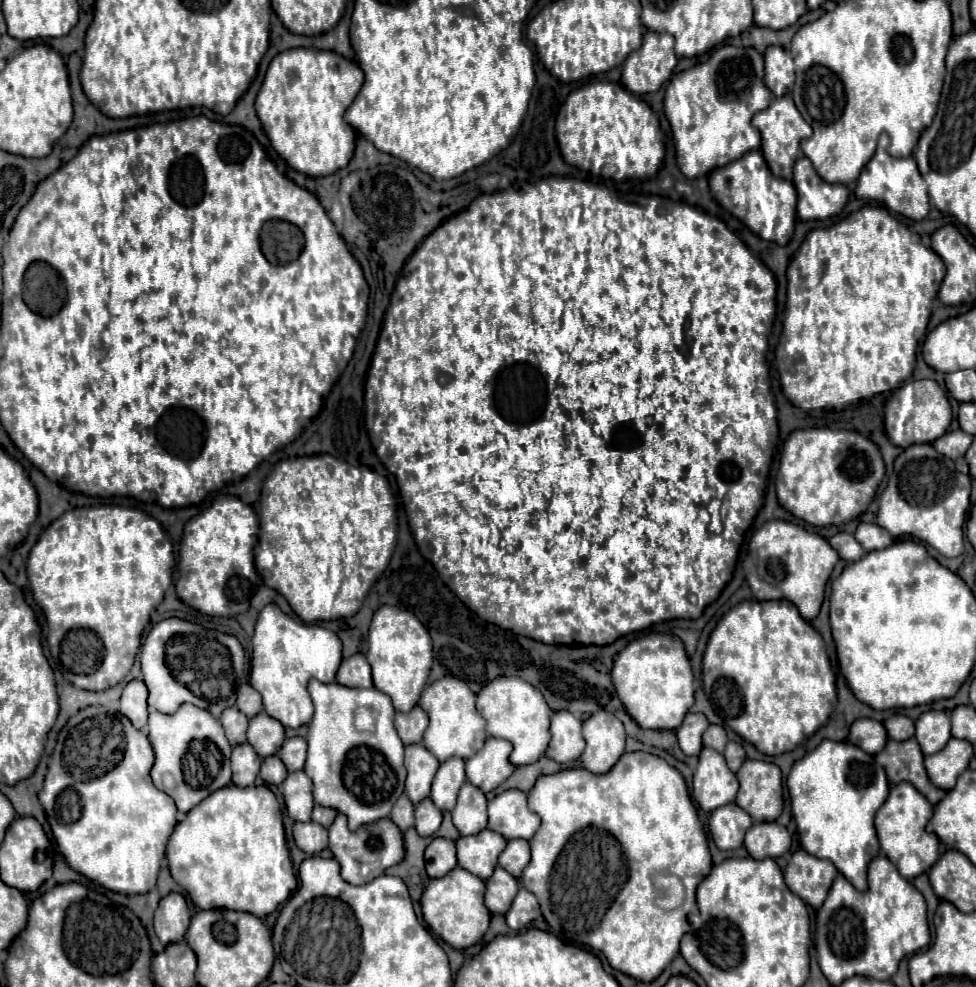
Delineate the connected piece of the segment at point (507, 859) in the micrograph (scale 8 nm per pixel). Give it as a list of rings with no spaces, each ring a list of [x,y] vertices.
[[[510,839],[498,859],[498,865],[504,867],[510,875],[514,875],[518,879],[522,875],[524,867],[528,865],[528,859],[530,859],[528,841],[526,839]]]

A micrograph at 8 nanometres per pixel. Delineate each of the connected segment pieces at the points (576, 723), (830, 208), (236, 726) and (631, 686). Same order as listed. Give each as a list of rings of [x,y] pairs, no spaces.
[[[556,711],[550,725],[550,745],[546,757],[556,763],[570,763],[580,759],[586,743],[582,739],[582,721],[568,711]]]
[[[806,157],[796,161],[792,183],[798,191],[798,217],[802,221],[816,221],[838,215],[850,197],[850,191],[844,185],[826,183],[820,179],[810,159]]]
[[[228,707],[228,711],[224,711],[224,715],[220,717],[220,723],[222,723],[222,727],[226,731],[226,737],[228,737],[228,743],[232,747],[246,741],[248,717],[240,715],[240,711],[236,711],[236,707]]]
[[[648,633],[630,641],[614,659],[612,683],[626,713],[642,729],[674,731],[694,703],[694,675],[690,661],[682,641],[670,633]]]

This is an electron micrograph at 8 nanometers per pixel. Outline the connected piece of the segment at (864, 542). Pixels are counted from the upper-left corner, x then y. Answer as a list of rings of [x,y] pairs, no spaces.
[[[860,523],[854,537],[856,537],[856,541],[862,545],[862,549],[866,553],[886,549],[886,547],[892,545],[892,537],[888,535],[888,531],[884,531],[876,523]]]

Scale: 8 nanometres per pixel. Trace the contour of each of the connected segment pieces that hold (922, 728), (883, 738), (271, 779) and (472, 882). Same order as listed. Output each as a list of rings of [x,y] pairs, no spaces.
[[[926,711],[916,721],[916,741],[924,755],[944,749],[950,737],[950,715],[946,711]]]
[[[858,719],[850,727],[848,741],[870,755],[876,755],[884,749],[888,741],[888,733],[884,731],[884,725],[874,719]]]
[[[272,755],[268,759],[262,761],[262,769],[260,769],[260,777],[264,779],[264,783],[272,783],[272,785],[280,785],[286,779],[288,771],[284,767],[284,763]]]
[[[456,867],[448,875],[432,879],[428,883],[420,899],[422,917],[432,929],[432,933],[442,937],[442,941],[452,945],[454,949],[472,947],[484,937],[490,923],[490,911],[484,907],[484,893],[486,887],[480,877],[464,871],[462,867]]]

